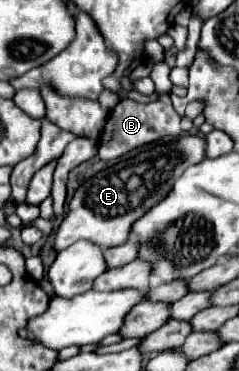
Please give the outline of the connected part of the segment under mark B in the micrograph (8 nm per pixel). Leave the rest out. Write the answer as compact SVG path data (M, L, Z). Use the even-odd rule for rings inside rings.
M161 94L155 102L149 102L149 104L137 104L133 100L123 100L109 112L105 130L99 138L97 154L101 160L115 160L115 158L127 154L129 150L155 142L159 138L165 138L165 136L175 138L181 134L179 122L181 122L181 116L175 112L169 94Z

